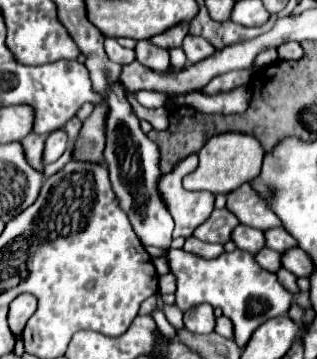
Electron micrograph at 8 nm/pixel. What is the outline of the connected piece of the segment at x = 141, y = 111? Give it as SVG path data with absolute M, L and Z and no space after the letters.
M129 94L129 102L131 102L135 114L137 114L141 120L149 120L155 130L167 130L167 126L169 126L169 110L165 110L165 108L145 110L145 108L141 108L141 106L137 104L137 100L135 100L133 94Z

